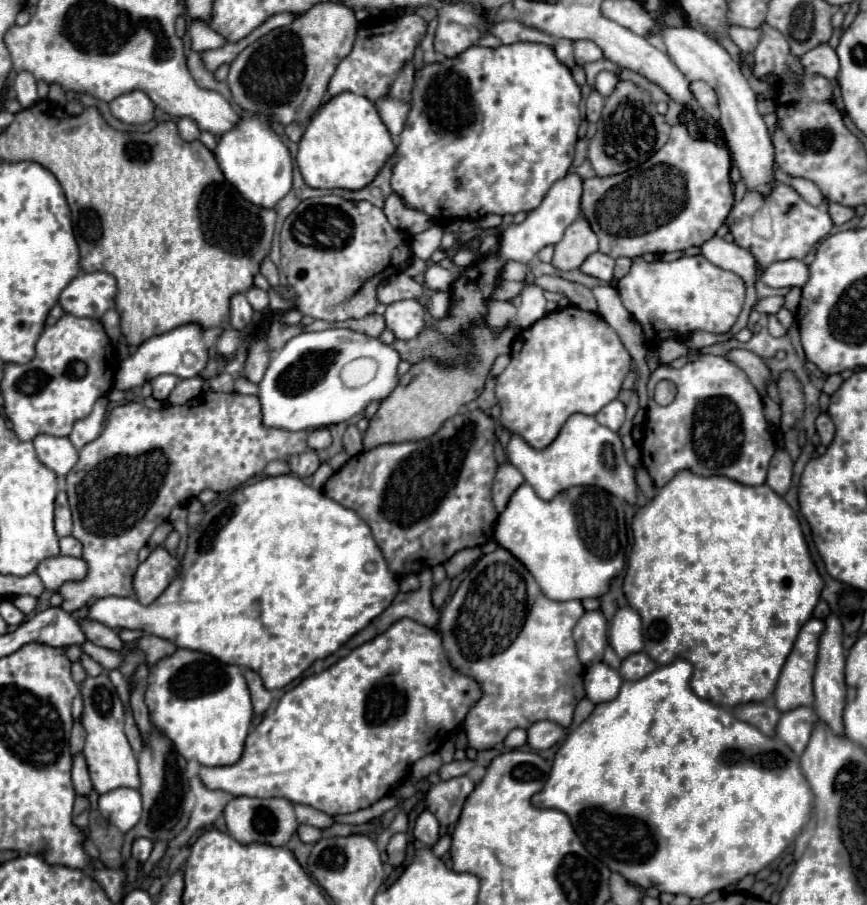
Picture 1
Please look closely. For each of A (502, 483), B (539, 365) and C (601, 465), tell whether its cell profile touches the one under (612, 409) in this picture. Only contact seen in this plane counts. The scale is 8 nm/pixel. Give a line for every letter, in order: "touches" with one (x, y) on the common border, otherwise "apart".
A: apart
B: touches (605, 405)
C: touches (604, 425)

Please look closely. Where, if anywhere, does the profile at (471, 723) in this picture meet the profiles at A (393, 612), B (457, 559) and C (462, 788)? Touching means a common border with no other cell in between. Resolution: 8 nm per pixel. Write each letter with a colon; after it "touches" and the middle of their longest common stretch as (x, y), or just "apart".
A: touches (439, 616)
B: touches (471, 565)
C: apart

